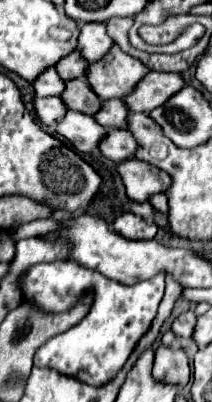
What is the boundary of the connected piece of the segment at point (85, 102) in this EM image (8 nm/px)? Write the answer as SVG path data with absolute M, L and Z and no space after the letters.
M79 78L65 82L65 90L61 94L61 100L69 110L79 110L89 116L99 110L97 94L91 90L91 86L85 80L79 80Z

